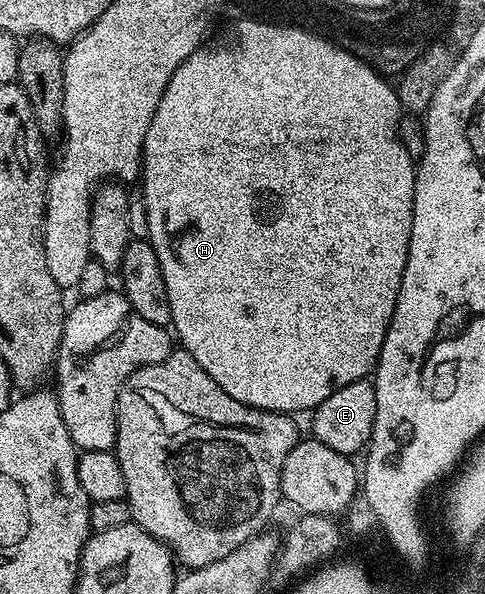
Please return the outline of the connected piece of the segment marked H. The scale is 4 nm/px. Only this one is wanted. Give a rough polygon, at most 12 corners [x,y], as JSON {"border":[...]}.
{"border":[[238,25],[142,148],[181,348],[373,374],[416,163],[387,78]]}

